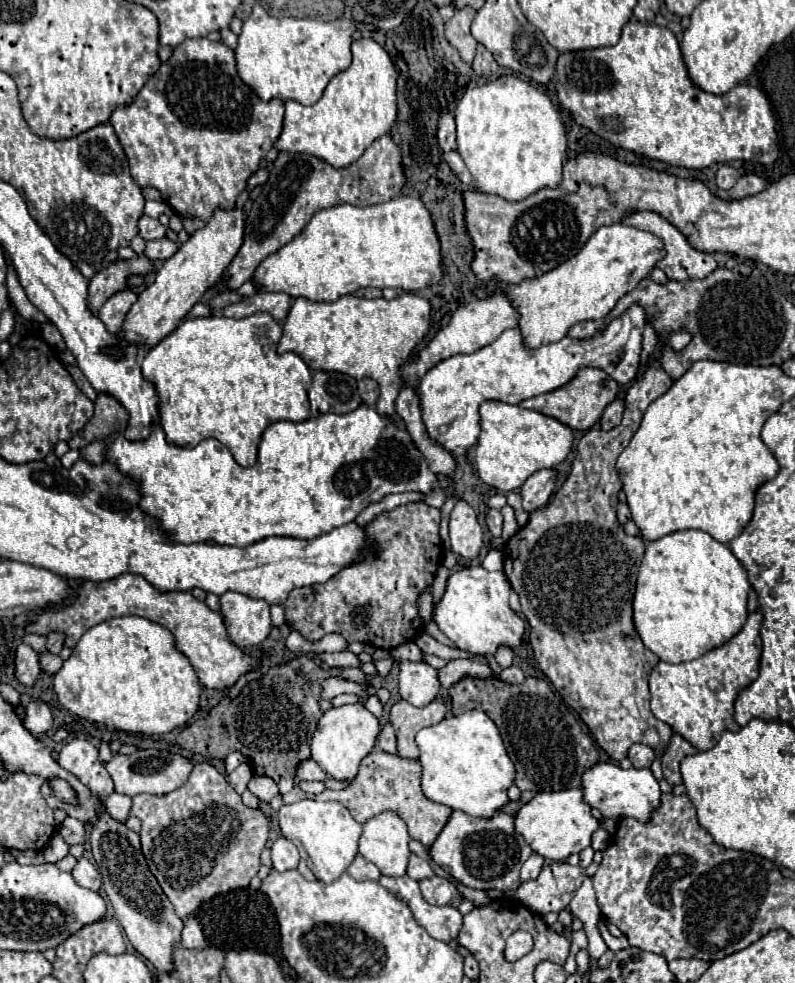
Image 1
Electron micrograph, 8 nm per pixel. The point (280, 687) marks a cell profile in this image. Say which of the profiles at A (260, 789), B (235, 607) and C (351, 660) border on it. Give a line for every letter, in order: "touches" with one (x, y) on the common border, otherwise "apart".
A: touches (268, 777)
B: apart
C: touches (334, 666)

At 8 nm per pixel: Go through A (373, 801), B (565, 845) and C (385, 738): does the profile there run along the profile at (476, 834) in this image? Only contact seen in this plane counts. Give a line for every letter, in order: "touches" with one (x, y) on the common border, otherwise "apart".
A: touches (441, 829)
B: touches (521, 836)
C: apart

